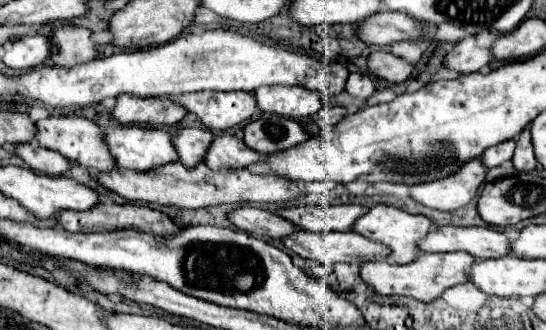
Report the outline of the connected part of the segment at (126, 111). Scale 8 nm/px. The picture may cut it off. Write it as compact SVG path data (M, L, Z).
M128 94L118 96L112 110L112 118L118 124L136 126L174 126L184 114L186 110L168 98L134 98Z

